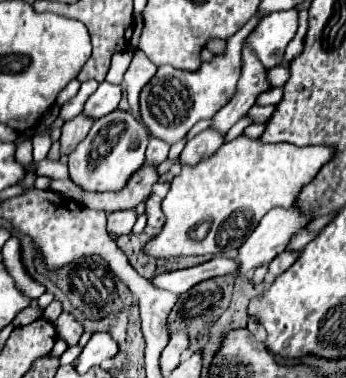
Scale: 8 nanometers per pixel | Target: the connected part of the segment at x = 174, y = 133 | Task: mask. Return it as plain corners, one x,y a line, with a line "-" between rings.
256,17
254,23
248,23
232,39
228,39
228,47
222,57
216,57
212,63
202,63
202,67
194,73
180,71
170,65
158,67
154,79
150,79
150,83
142,89
140,95
140,115
154,137
172,145
180,141
192,129
194,123
198,123
200,119
214,117
232,99
232,95
236,93
236,83
240,79
242,67
240,49
244,37
254,29
254,25

